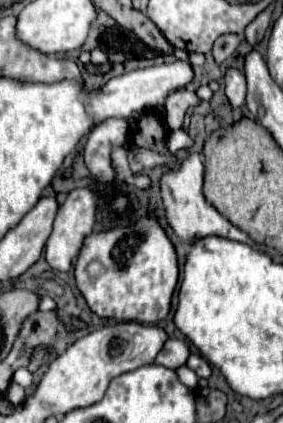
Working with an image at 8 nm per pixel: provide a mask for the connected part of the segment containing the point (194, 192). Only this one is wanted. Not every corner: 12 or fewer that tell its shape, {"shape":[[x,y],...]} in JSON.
{"shape":[[192,153],[162,177],[166,217],[190,245],[224,237],[258,247],[204,197],[204,165]]}

